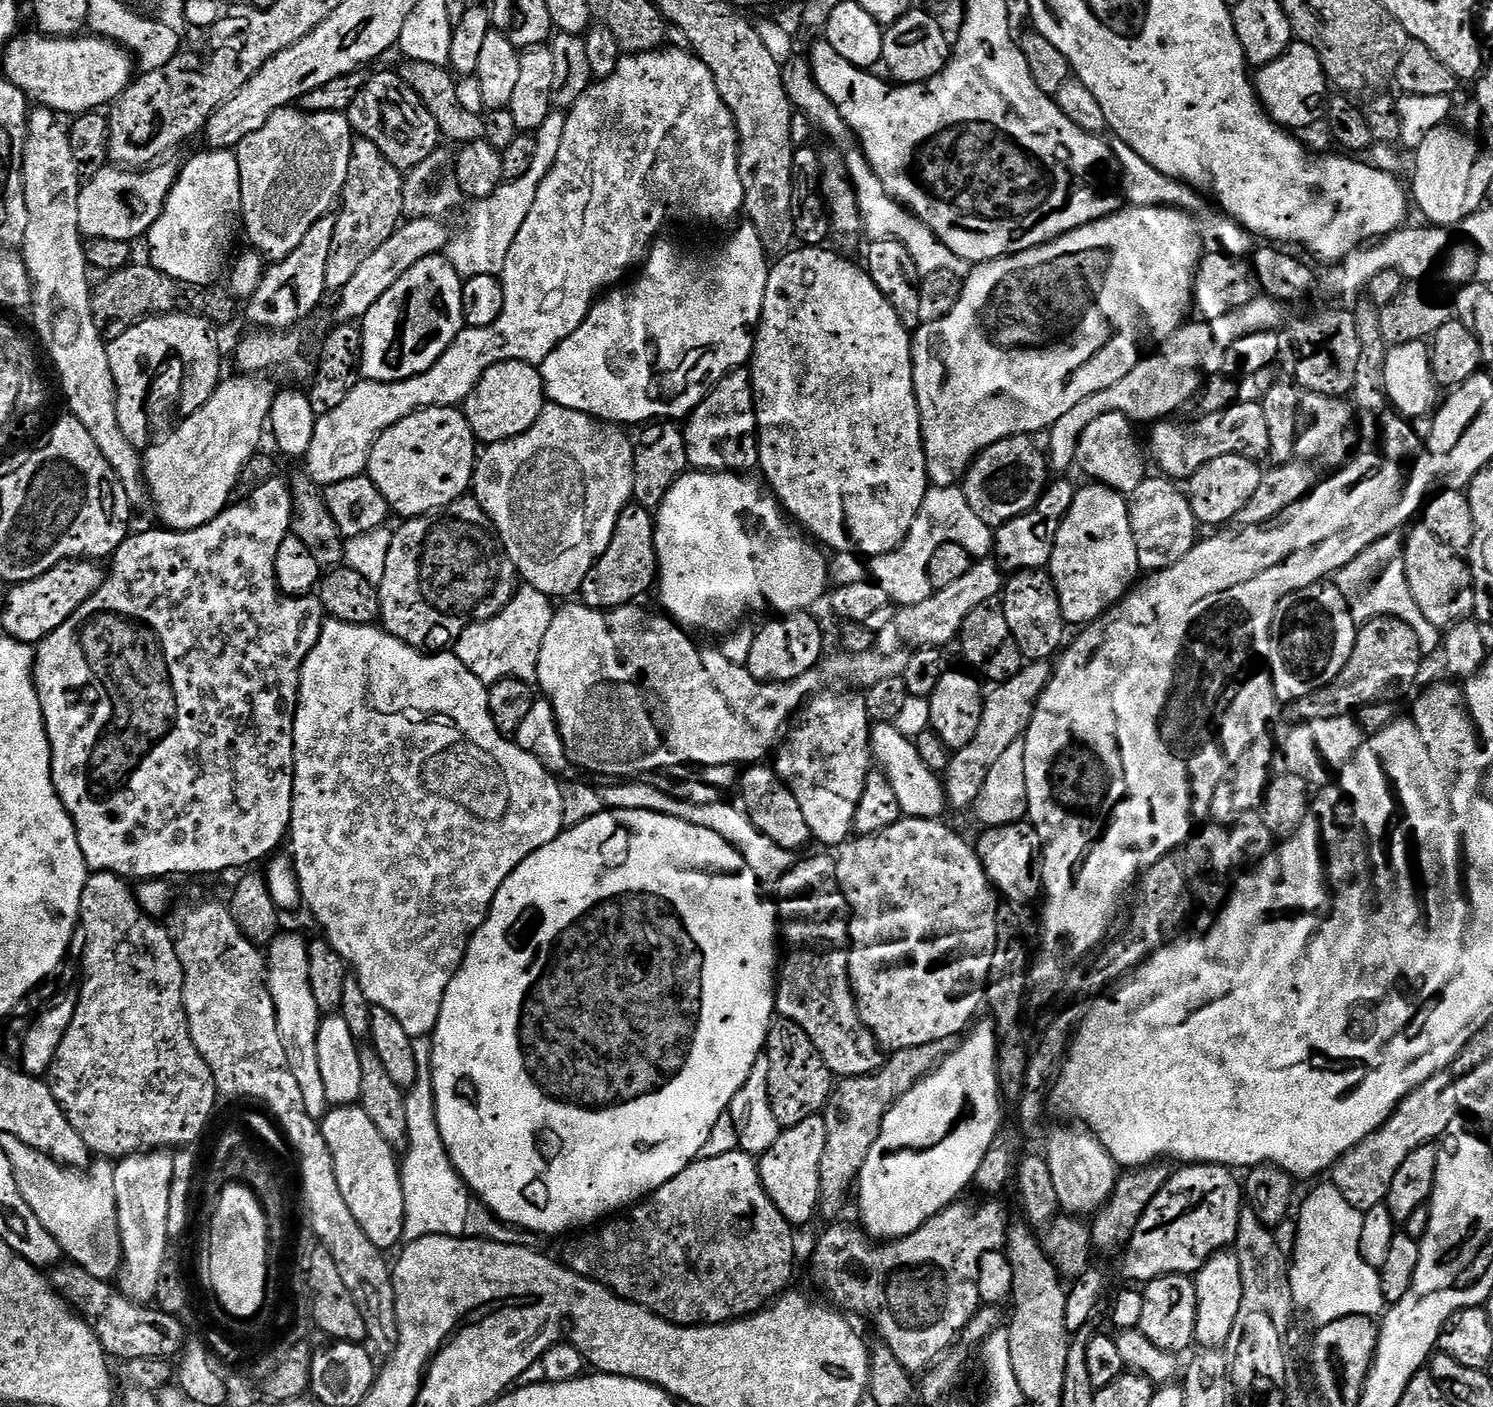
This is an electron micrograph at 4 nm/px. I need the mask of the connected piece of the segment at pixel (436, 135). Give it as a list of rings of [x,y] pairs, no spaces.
[[[395,71],[369,75],[364,89],[346,113],[357,137],[374,142],[382,154],[401,170],[411,170],[429,160],[442,144],[438,123],[423,105],[422,98]]]

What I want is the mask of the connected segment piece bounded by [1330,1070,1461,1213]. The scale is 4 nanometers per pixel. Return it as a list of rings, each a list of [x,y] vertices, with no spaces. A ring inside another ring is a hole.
[[[1445,1070],[1434,1074],[1422,1086],[1418,1086],[1392,1112],[1392,1117],[1370,1138],[1366,1138],[1354,1150],[1350,1150],[1330,1169],[1330,1182],[1342,1190],[1342,1198],[1350,1202],[1359,1212],[1368,1212],[1374,1206],[1385,1203],[1388,1199],[1390,1182],[1398,1174],[1406,1157],[1414,1154],[1418,1146],[1439,1141],[1448,1131],[1450,1122],[1461,1115],[1458,1106],[1458,1094],[1454,1090],[1451,1071]]]

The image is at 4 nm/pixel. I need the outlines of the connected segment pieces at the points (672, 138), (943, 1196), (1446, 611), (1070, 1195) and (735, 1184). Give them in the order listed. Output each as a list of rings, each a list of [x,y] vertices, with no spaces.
[[[668,46],[663,50],[621,55],[614,72],[609,77],[592,82],[582,96],[574,102],[572,108],[566,112],[566,130],[562,134],[562,146],[558,146],[558,158],[554,158],[554,166],[548,171],[546,178],[542,178],[538,186],[538,194],[530,206],[530,214],[526,214],[526,222],[522,222],[522,230],[518,230],[518,238],[514,238],[514,246],[510,246],[510,254],[506,254],[502,277],[504,286],[502,314],[498,314],[496,321],[485,328],[465,327],[463,332],[457,334],[456,341],[444,351],[442,358],[438,358],[438,362],[434,362],[434,366],[430,366],[430,370],[422,374],[394,382],[361,379],[335,410],[330,410],[330,414],[317,419],[314,426],[314,439],[310,442],[310,450],[306,457],[308,477],[318,485],[327,486],[334,482],[342,482],[342,478],[363,476],[368,466],[372,443],[390,426],[402,422],[402,418],[420,411],[421,408],[450,408],[463,405],[465,398],[476,389],[476,383],[480,381],[482,374],[498,362],[521,360],[537,366],[543,364],[544,359],[563,340],[570,338],[570,334],[574,334],[574,330],[582,326],[582,322],[601,293],[619,285],[624,280],[622,279],[624,272],[630,271],[632,267],[635,269],[645,259],[654,238],[661,235],[660,227],[663,224],[668,224],[671,220],[689,220],[692,224],[728,224],[736,215],[739,217],[744,207],[742,178],[738,174],[739,153],[740,139],[736,133],[734,118],[726,102],[722,102],[722,94],[718,94],[714,74],[695,54],[680,46]]]
[[[985,1018],[984,1021],[982,1020],[971,1025],[970,1031],[959,1041],[961,1044],[953,1052],[951,1049],[928,1075],[923,1076],[913,1088],[906,1090],[906,1094],[898,1097],[894,1102],[894,1106],[886,1114],[886,1118],[882,1122],[880,1133],[874,1142],[874,1146],[870,1146],[870,1154],[866,1158],[866,1162],[862,1166],[858,1177],[858,1192],[860,1188],[861,1221],[859,1220],[859,1223],[862,1225],[864,1231],[872,1237],[873,1241],[887,1242],[890,1240],[900,1240],[903,1236],[914,1234],[914,1230],[921,1228],[926,1221],[937,1216],[942,1209],[948,1207],[949,1204],[957,1203],[963,1197],[960,1195],[963,1194],[964,1187],[967,1184],[971,1185],[975,1181],[978,1174],[978,1166],[982,1166],[982,1158],[986,1158],[986,1150],[990,1150],[990,1142],[994,1142],[994,1138],[1000,1133],[1002,1127],[1002,1121],[1000,1121],[1002,1099],[999,1088],[999,1076],[996,1073],[996,1027],[991,1019]]]
[[[1423,522],[1411,528],[1407,529],[1408,536],[1403,537],[1406,582],[1410,582],[1410,594],[1414,594],[1414,602],[1418,602],[1418,610],[1422,610],[1426,622],[1434,622],[1436,628],[1447,630],[1458,621],[1469,619],[1476,611],[1471,567],[1461,553],[1450,550],[1446,542],[1438,542]]]
[[[1083,1126],[1075,1127],[1056,1128],[1048,1136],[1046,1159],[1050,1166],[1050,1178],[1054,1178],[1054,1190],[1065,1213],[1095,1214],[1103,1208],[1114,1190],[1118,1165],[1092,1131]]]
[[[737,1150],[730,1154],[722,1154],[718,1158],[706,1158],[705,1160],[697,1158],[693,1160],[690,1166],[686,1166],[686,1170],[682,1170],[682,1174],[670,1178],[670,1182],[666,1182],[657,1192],[627,1209],[623,1214],[609,1219],[607,1223],[600,1227],[585,1231],[583,1234],[572,1238],[577,1238],[577,1240],[572,1240],[565,1246],[564,1256],[562,1255],[563,1263],[571,1272],[576,1272],[588,1280],[598,1282],[603,1288],[611,1288],[623,1300],[629,1300],[643,1308],[649,1308],[654,1314],[666,1318],[672,1324],[689,1326],[729,1324],[731,1320],[753,1316],[755,1312],[768,1307],[777,1296],[781,1295],[791,1285],[788,1283],[792,1280],[792,1263],[796,1260],[796,1240],[792,1237],[794,1228],[793,1225],[786,1222],[786,1218],[782,1218],[778,1206],[774,1206],[774,1202],[770,1202],[770,1198],[762,1186],[757,1157],[750,1155],[749,1152]]]

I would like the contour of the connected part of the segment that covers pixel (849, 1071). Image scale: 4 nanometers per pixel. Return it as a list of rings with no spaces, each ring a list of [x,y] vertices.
[[[828,856],[797,859],[792,869],[775,885],[774,892],[774,900],[778,905],[778,924],[782,929],[782,944],[783,947],[784,944],[788,947],[788,964],[781,963],[778,968],[775,1015],[806,1030],[810,1042],[814,1042],[814,1050],[822,1054],[822,1062],[826,1062],[833,1077],[870,1076],[878,1072],[884,1065],[886,1052],[880,1047],[872,1031],[864,1025],[856,1009],[856,995],[852,992],[848,965],[850,913],[838,882],[836,860]]]

